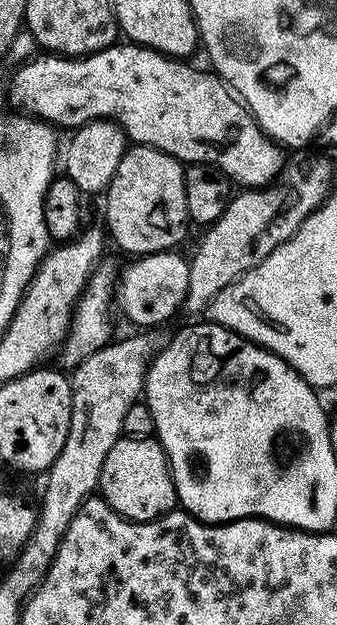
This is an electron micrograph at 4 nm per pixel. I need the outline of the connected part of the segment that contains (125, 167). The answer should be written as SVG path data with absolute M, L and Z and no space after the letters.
M134 145L127 148L125 155L120 161L120 165L116 169L116 175L110 180L110 185L104 195L104 198L106 197L106 223L104 222L104 225L111 242L113 239L122 250L130 253L129 256L132 257L169 252L170 250L177 248L177 244L185 237L188 227L190 228L190 220L187 215L187 199L184 197L184 173L185 166L166 152L162 152L156 148L149 148L146 145Z

